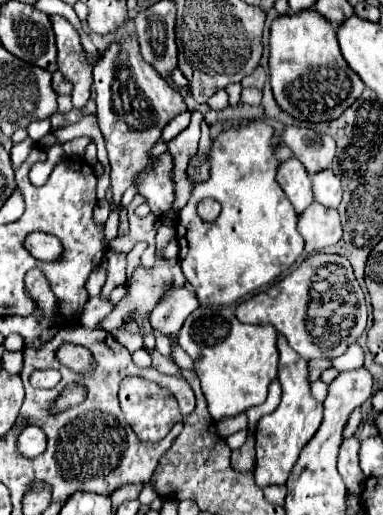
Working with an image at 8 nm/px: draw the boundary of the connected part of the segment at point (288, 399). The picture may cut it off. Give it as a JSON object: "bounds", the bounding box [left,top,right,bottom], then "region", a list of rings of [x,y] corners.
{"bounds":[256,336,322,488],"region":[[[278,336],[278,350],[280,350],[280,366],[278,366],[278,380],[282,384],[282,402],[272,412],[260,418],[256,426],[256,484],[260,488],[276,482],[286,482],[288,474],[298,460],[300,450],[308,444],[308,440],[316,434],[322,422],[322,404],[312,398],[310,382],[308,382],[308,362],[296,354],[286,338]]]}

